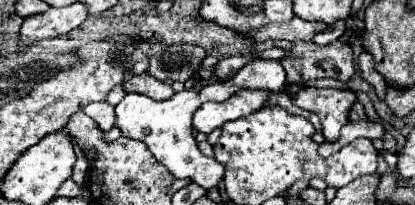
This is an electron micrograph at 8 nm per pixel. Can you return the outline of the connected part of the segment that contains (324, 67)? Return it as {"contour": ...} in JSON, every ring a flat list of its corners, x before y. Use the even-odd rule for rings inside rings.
{"contour":[[335,40,329,46,317,46,313,42,295,42,291,56,281,60,287,70,287,84,301,84,315,78,349,80,353,76,353,52,351,46]]}

